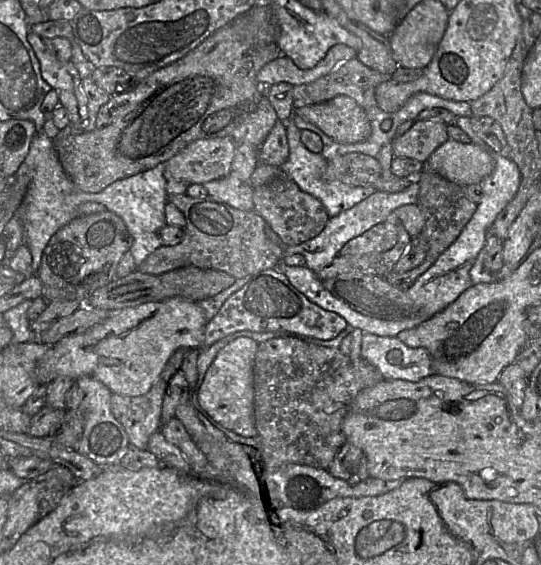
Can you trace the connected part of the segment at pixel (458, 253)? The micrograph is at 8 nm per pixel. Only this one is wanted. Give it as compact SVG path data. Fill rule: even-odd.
M489 150L494 159L494 169L480 183L484 189L484 197L478 204L478 208L462 230L458 238L438 257L434 264L406 291L408 297L417 306L417 315L399 320L380 319L372 316L361 316L359 327L363 333L374 334L383 337L396 337L403 330L414 328L421 323L440 313L452 304L471 285L470 270L480 251L486 245L487 231L493 225L498 214L513 199L517 193L521 181L521 174L517 165Z

